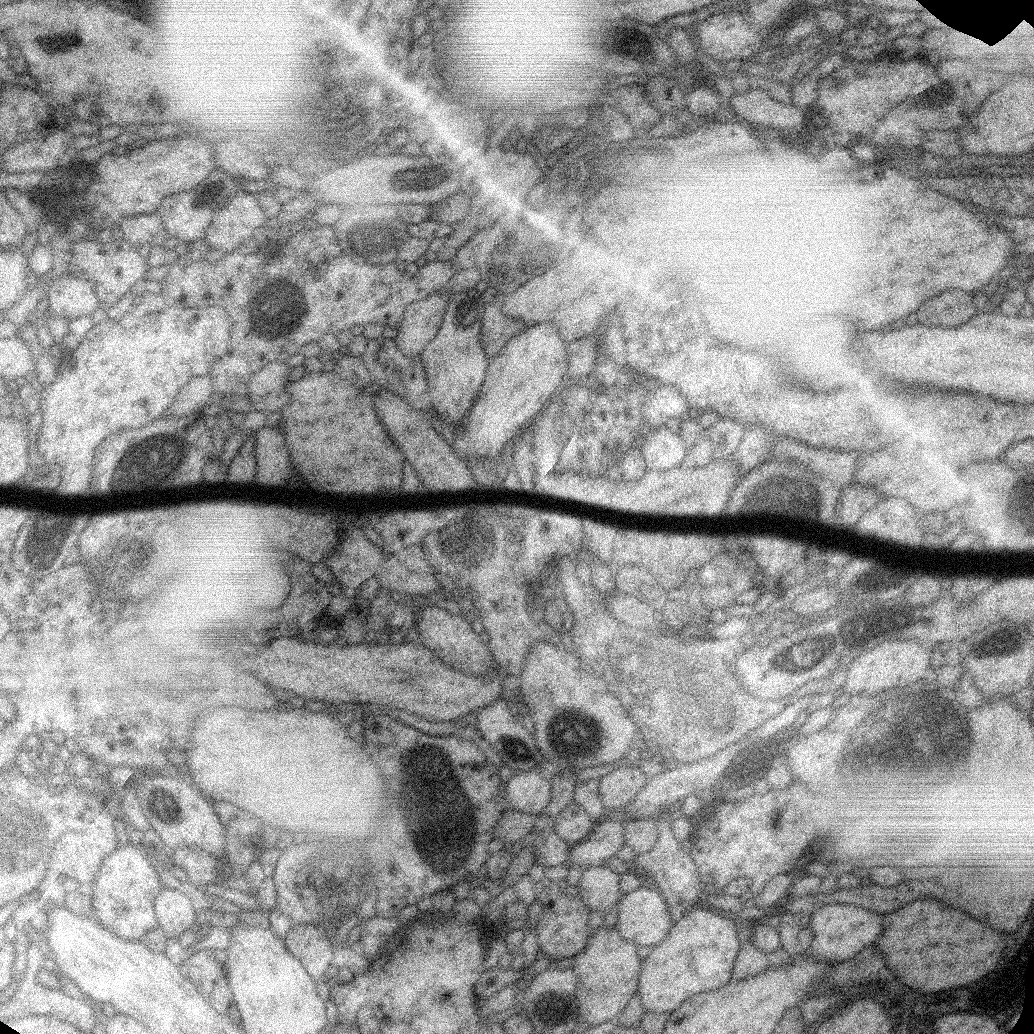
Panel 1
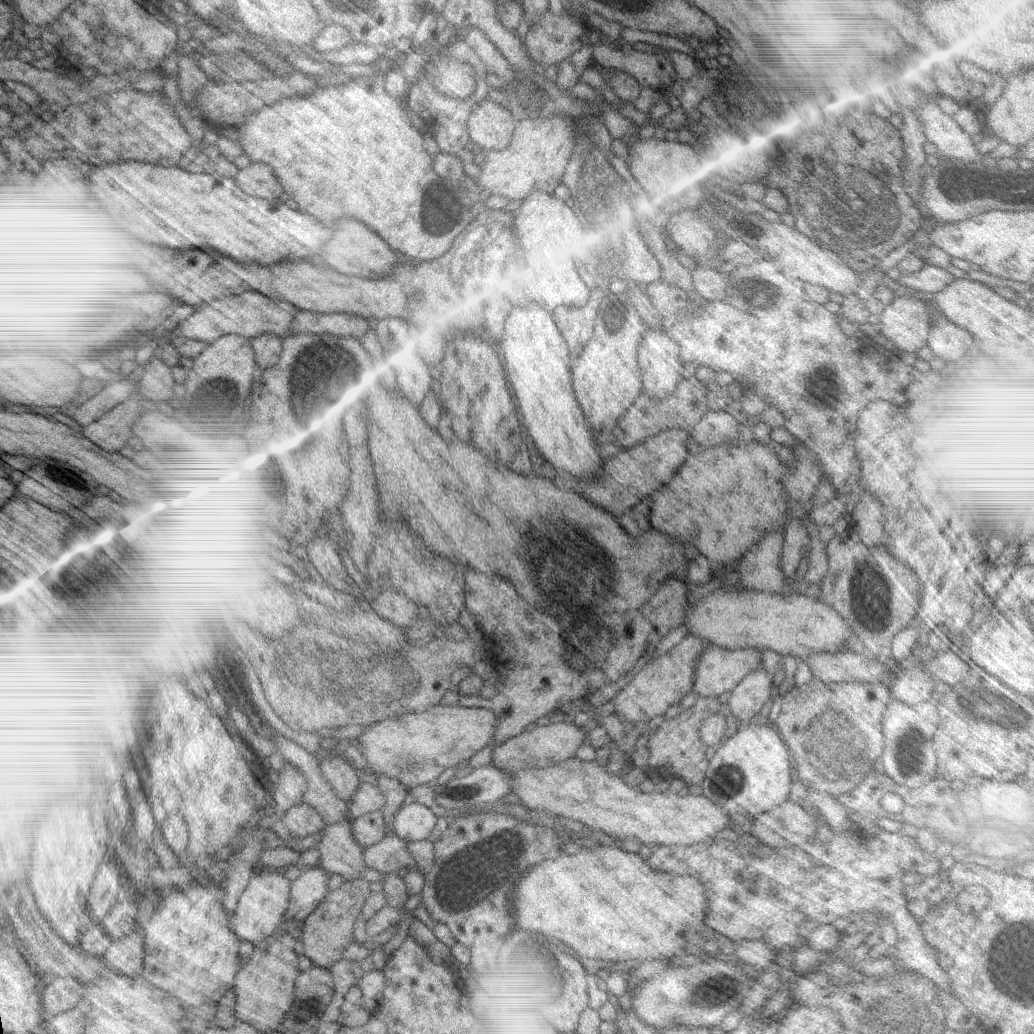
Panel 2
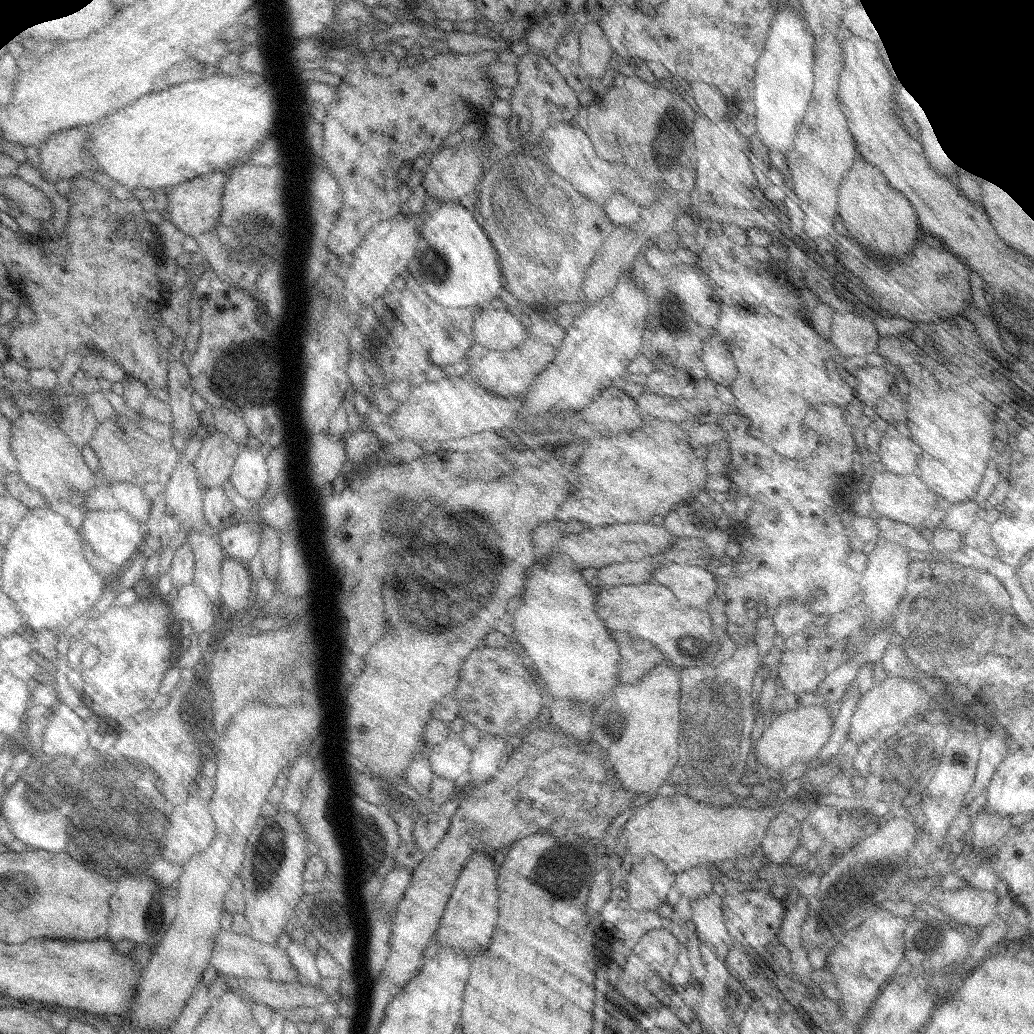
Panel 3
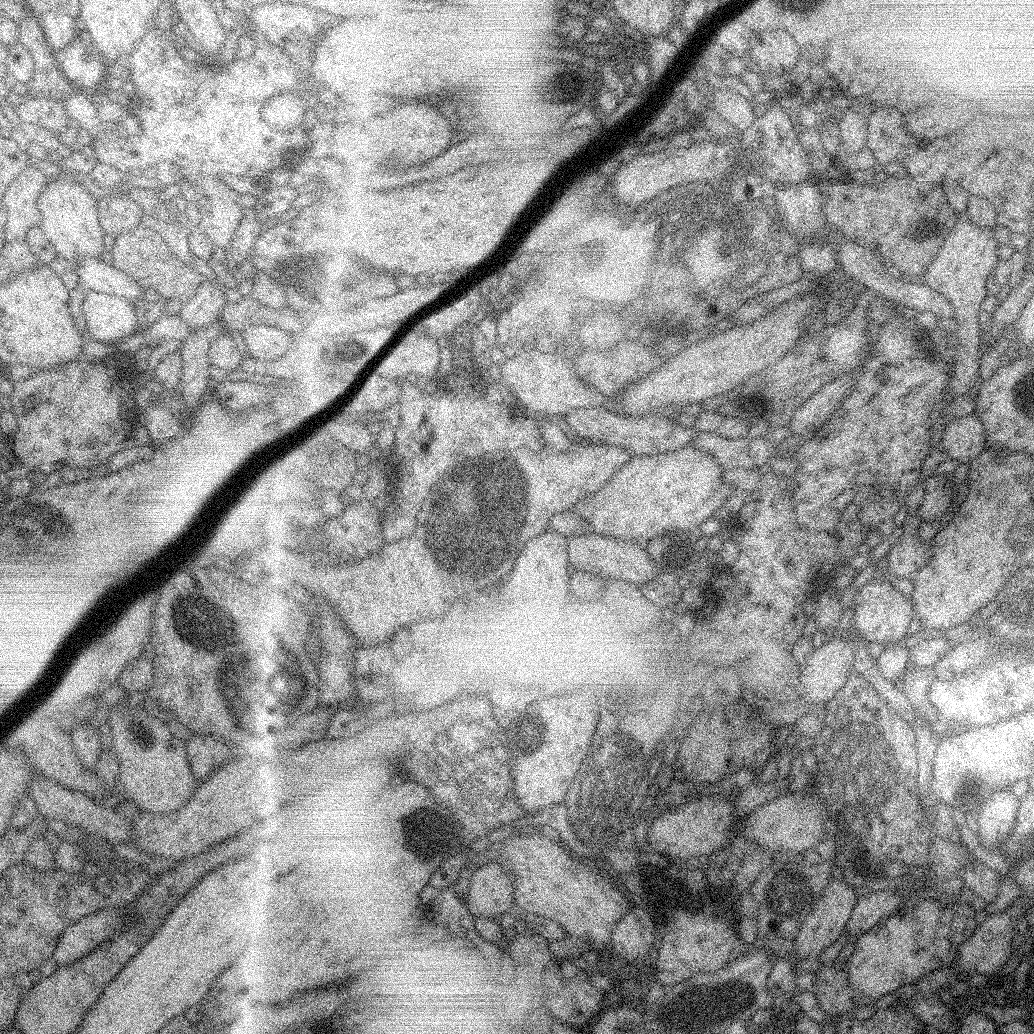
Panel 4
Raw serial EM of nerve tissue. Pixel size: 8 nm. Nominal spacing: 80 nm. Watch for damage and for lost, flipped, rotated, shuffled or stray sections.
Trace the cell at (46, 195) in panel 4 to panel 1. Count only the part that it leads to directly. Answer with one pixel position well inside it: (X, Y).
(607, 967)

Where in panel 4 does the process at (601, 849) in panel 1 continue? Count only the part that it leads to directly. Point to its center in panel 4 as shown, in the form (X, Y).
(198, 313)

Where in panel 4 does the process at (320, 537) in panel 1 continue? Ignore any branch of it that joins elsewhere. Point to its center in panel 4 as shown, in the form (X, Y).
(613, 371)

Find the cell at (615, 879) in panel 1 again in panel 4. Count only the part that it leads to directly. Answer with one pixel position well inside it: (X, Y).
(99, 277)

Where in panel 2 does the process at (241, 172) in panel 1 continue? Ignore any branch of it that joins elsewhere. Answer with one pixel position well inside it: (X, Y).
(932, 279)

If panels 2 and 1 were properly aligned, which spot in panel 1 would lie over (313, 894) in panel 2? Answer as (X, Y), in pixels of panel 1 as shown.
(593, 896)

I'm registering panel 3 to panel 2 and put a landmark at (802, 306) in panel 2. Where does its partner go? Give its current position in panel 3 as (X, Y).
(833, 564)

